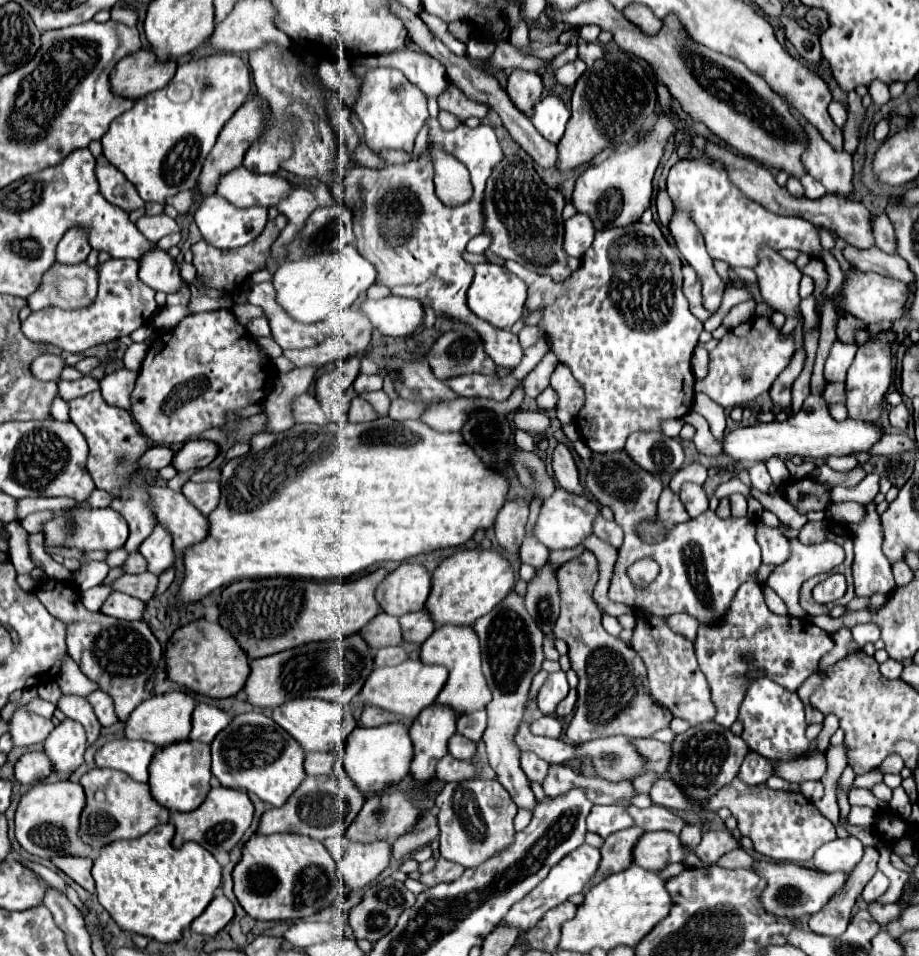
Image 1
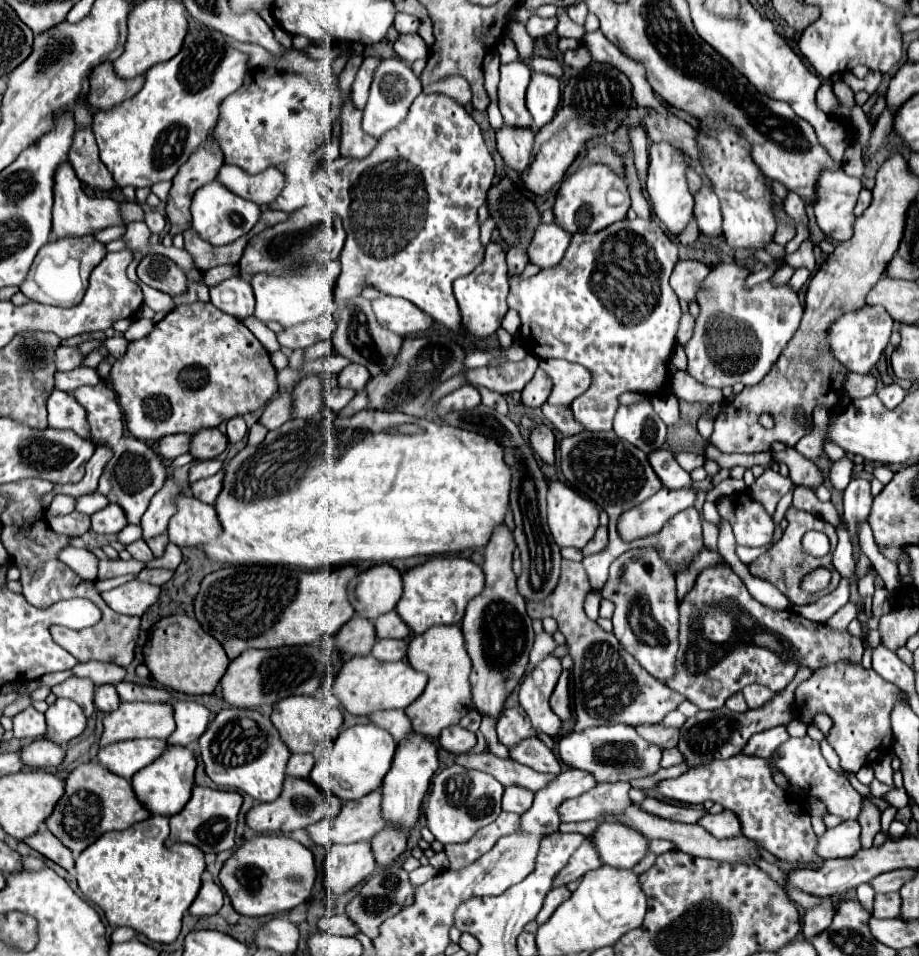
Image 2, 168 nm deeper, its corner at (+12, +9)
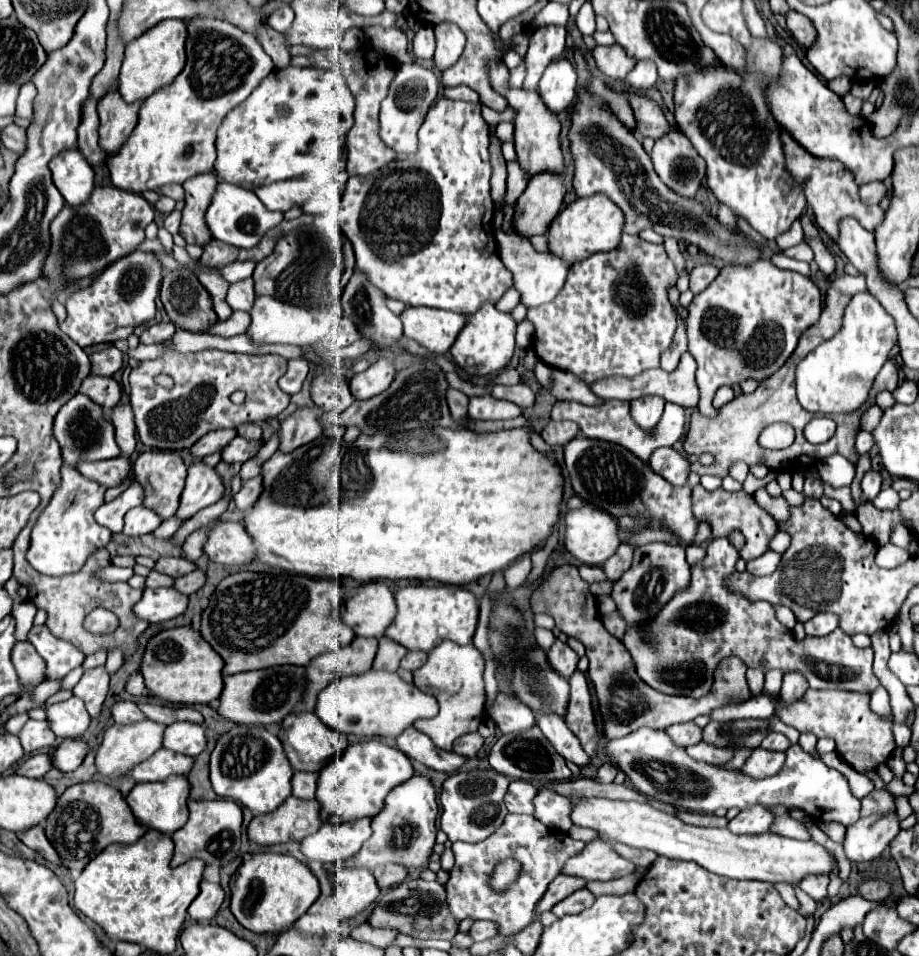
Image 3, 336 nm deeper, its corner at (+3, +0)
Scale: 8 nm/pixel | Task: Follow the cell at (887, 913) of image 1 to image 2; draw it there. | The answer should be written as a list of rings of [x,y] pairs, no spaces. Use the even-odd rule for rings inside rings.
[[[887,893],[887,895],[875,895],[875,919],[895,919],[901,915],[901,895],[899,893]]]

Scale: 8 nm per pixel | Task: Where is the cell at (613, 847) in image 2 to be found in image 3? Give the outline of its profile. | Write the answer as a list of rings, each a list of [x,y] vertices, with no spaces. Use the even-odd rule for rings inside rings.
[[[594,840],[588,842],[586,848],[572,856],[562,874],[568,876],[580,876],[586,880],[610,880],[610,878],[622,878],[626,874],[632,874],[636,866],[622,858],[608,840]]]

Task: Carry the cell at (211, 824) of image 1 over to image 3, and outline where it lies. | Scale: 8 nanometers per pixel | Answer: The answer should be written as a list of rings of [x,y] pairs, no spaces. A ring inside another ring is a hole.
[[[190,800],[188,802],[190,818],[184,828],[172,834],[176,844],[174,858],[170,862],[172,868],[184,864],[192,858],[202,858],[206,864],[226,864],[236,858],[240,850],[240,836],[242,836],[242,808],[232,800]]]

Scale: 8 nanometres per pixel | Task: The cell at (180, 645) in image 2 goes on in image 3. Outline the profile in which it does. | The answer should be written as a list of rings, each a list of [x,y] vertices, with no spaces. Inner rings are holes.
[[[182,626],[164,630],[148,642],[142,662],[142,676],[150,694],[162,700],[176,704],[210,704],[212,700],[218,700],[224,688],[222,668],[224,660],[212,650],[212,646],[208,646],[208,642],[204,642],[202,634],[190,626]]]

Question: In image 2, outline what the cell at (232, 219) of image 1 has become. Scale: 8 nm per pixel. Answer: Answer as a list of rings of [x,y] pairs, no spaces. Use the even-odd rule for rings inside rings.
[[[211,181],[195,191],[193,203],[191,203],[191,215],[193,215],[191,227],[205,241],[209,241],[213,245],[227,245],[227,243],[233,243],[235,239],[239,239],[241,235],[247,235],[253,229],[253,225],[257,223],[261,211],[259,211],[259,205],[231,193],[219,181]]]

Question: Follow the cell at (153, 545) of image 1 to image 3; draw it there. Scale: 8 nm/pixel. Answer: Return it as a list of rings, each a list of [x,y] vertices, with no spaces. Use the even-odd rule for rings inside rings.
[[[196,462],[188,468],[186,484],[180,494],[180,506],[174,516],[180,520],[188,520],[198,510],[218,502],[222,498],[222,492],[224,492],[224,484],[216,474],[216,470]]]

